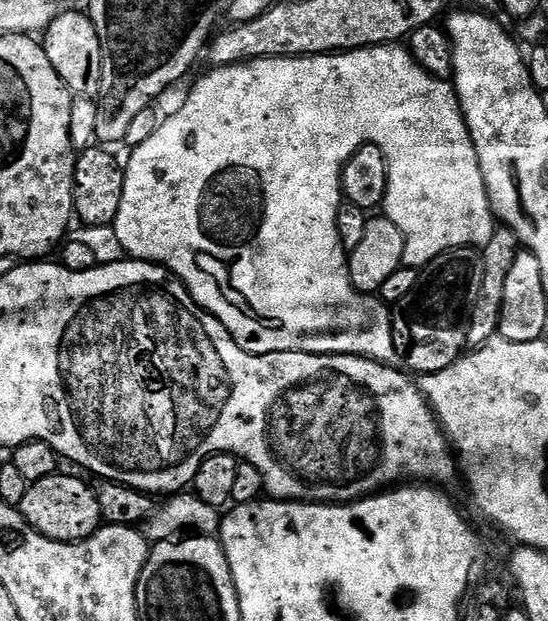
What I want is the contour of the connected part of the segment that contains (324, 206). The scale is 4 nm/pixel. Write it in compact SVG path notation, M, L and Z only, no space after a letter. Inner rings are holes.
M379 44L377 48L357 48L355 52L336 52L324 56L272 56L269 60L247 60L244 64L214 68L187 94L186 101L167 120L159 123L152 138L129 153L130 161L124 164L126 177L120 210L114 219L112 231L127 257L146 260L149 264L161 264L167 272L173 272L186 287L190 299L209 316L217 318L245 352L257 356L273 352L307 352L325 356L348 354L389 365L396 356L394 331L390 325L391 309L377 295L357 292L350 285L348 253L336 230L336 214L344 203L342 167L363 144L375 144L381 150L386 163L384 215L396 222L396 226L400 226L400 234L404 234L403 265L421 270L428 262L446 252L460 248L480 250L496 230L496 217L490 208L474 143L469 135L453 83L450 80L437 80L427 74L402 46Z

